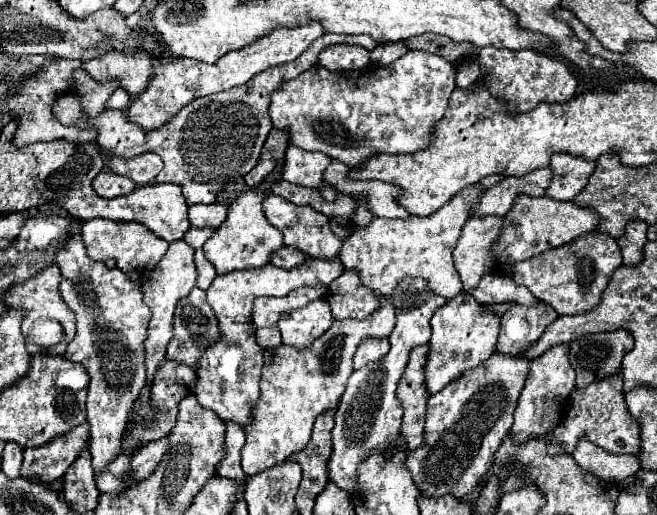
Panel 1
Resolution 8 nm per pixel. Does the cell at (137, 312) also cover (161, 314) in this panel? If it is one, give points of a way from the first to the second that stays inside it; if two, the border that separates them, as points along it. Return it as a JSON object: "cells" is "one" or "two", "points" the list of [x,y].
{"cells":"two","points":[[141,393],[142,387],[145,386],[146,382],[143,344],[147,337],[148,323],[151,319],[151,311],[144,303],[141,288]]}

